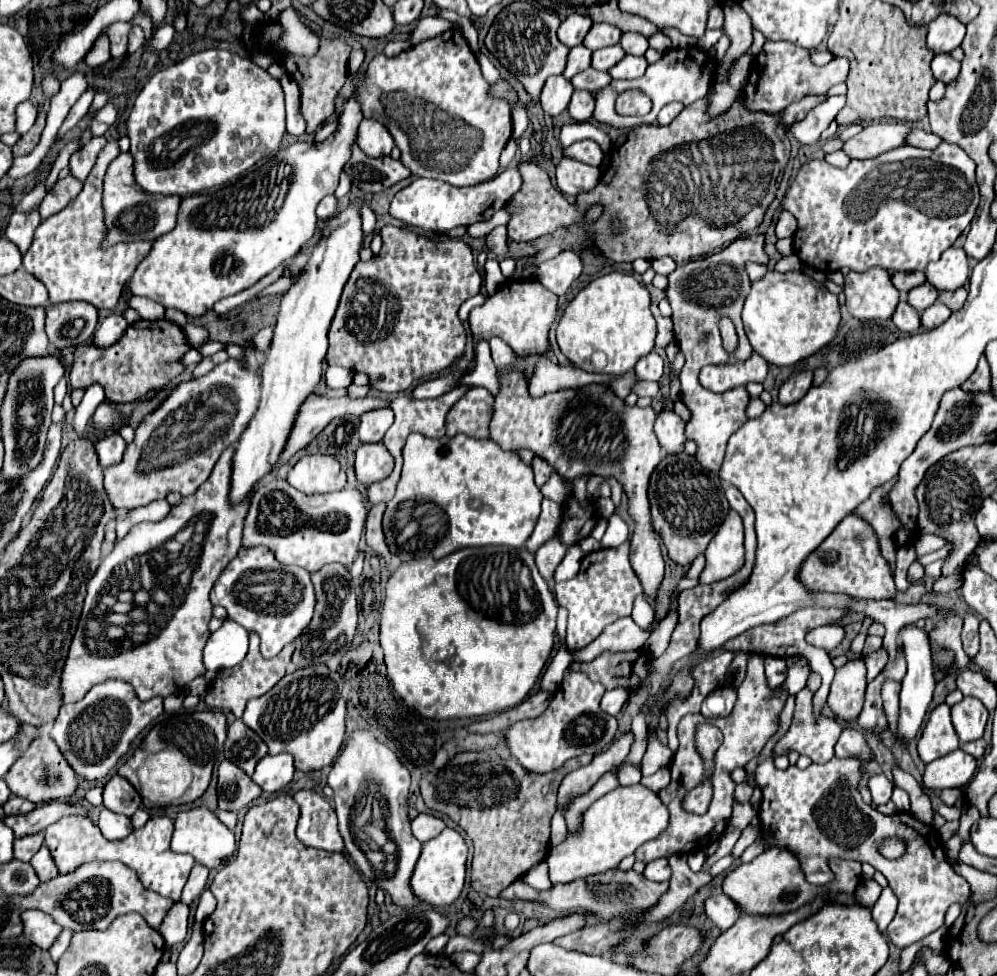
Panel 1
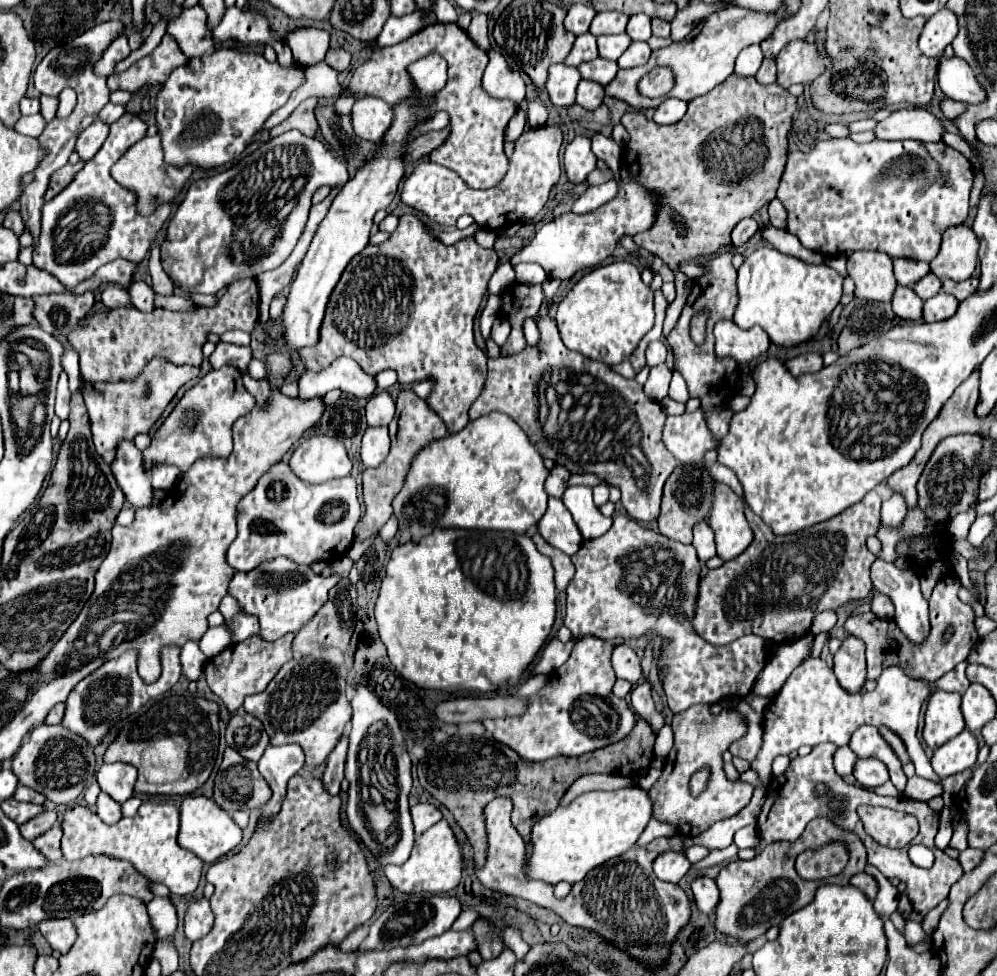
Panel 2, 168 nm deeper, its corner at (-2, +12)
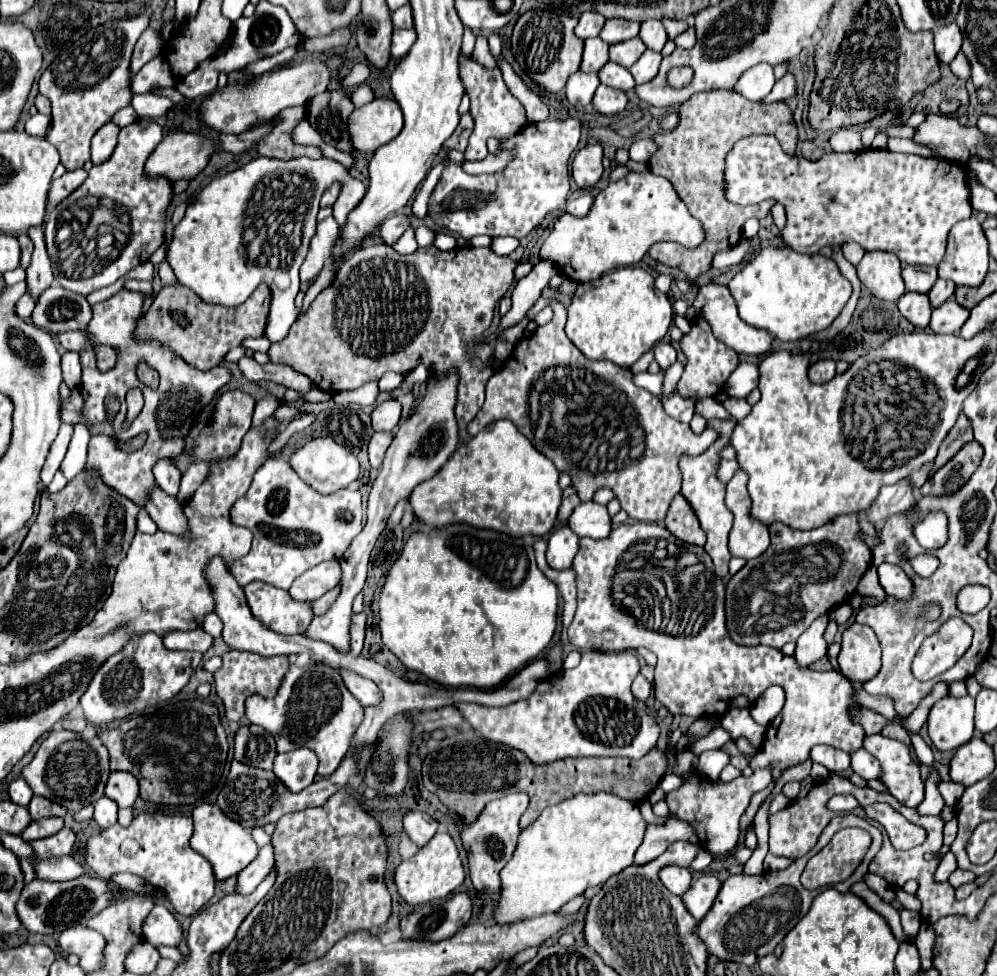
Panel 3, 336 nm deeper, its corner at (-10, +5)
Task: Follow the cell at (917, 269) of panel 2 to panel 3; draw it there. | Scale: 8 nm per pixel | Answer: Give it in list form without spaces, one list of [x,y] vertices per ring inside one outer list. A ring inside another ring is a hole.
[[[906,266],[902,270],[902,278],[904,278],[906,290],[928,292],[938,280],[938,274],[936,274],[936,268],[930,268],[930,266]]]

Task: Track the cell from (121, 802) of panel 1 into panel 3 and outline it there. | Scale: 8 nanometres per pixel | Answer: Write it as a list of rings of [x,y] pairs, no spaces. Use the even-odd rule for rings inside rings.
[[[112,772],[106,784],[106,796],[112,798],[118,808],[130,808],[138,798],[138,782],[128,772]]]

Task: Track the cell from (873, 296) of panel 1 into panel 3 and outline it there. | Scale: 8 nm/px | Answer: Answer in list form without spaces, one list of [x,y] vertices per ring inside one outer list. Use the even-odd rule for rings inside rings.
[[[866,252],[856,266],[860,282],[882,300],[898,300],[906,288],[900,276],[900,260],[890,252]]]

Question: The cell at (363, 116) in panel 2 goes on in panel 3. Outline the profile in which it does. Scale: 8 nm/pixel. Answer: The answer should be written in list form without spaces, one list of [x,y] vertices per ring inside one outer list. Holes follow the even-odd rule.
[[[374,98],[364,108],[354,108],[348,116],[348,136],[360,154],[374,154],[400,134],[404,126],[402,110],[394,98]]]

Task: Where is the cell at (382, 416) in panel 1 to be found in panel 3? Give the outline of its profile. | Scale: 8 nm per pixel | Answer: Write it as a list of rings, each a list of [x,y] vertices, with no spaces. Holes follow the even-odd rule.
[[[386,400],[382,404],[378,404],[374,408],[372,416],[372,428],[374,430],[384,430],[384,432],[392,432],[398,426],[400,420],[400,402],[398,400]]]

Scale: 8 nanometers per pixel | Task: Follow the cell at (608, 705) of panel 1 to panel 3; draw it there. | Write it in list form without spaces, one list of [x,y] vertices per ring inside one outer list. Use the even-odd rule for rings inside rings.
[[[638,674],[638,678],[634,680],[634,684],[632,684],[632,692],[634,692],[634,696],[638,698],[638,700],[646,700],[648,696],[650,696],[650,692],[652,692],[652,682],[648,682],[642,674]]]

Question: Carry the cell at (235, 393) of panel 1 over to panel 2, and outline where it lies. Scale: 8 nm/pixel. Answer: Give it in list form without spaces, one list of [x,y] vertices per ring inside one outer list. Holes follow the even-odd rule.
[[[232,367],[208,371],[176,403],[162,427],[152,435],[152,445],[142,451],[148,473],[156,465],[176,465],[186,473],[200,457],[228,457],[232,451],[232,423],[254,409],[256,399],[244,389],[242,373]]]

